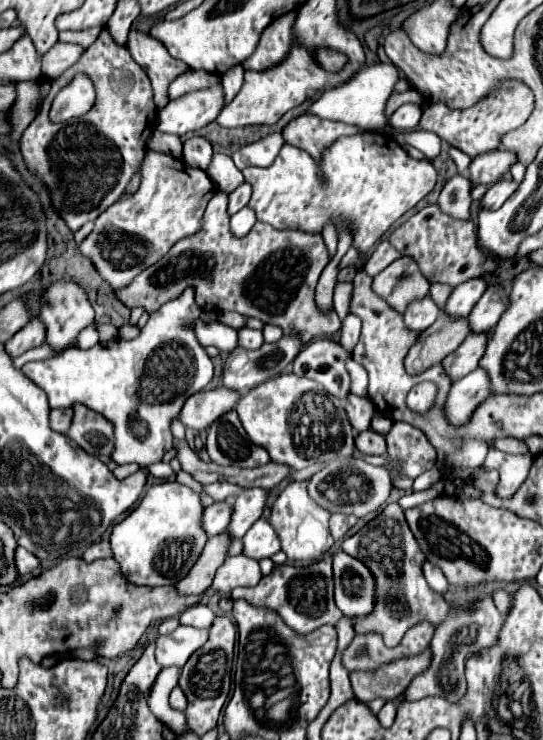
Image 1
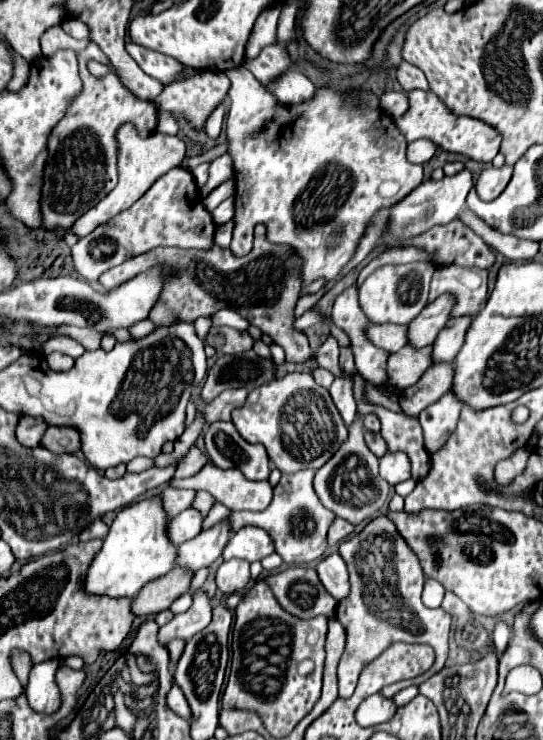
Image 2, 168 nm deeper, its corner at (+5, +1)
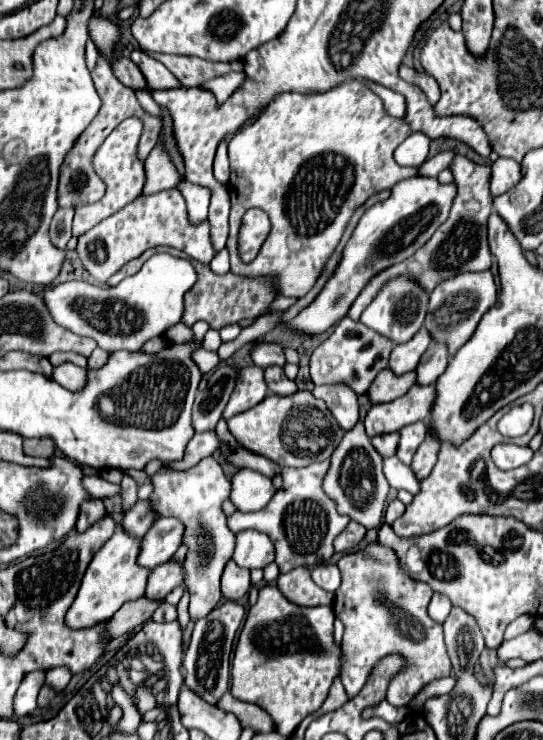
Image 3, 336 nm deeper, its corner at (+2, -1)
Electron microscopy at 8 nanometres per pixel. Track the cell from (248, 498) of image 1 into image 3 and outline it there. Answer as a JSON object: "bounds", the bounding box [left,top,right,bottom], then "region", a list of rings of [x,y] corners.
{"bounds":[144,562,184,600],"region":[[[166,562],[166,564],[162,564],[162,566],[158,566],[158,568],[154,568],[150,572],[144,598],[148,598],[148,600],[164,600],[166,594],[172,588],[184,584],[182,580],[184,580],[182,562]]]}

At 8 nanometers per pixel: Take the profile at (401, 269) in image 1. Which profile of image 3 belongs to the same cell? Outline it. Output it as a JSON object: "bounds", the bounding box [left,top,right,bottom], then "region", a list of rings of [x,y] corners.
{"bounds":[360,276,428,344],"region":[[[398,276],[398,278],[390,280],[378,292],[378,296],[372,300],[372,304],[364,310],[360,322],[364,326],[376,330],[380,336],[386,336],[388,340],[392,340],[396,344],[404,344],[422,328],[424,316],[426,316],[426,306],[428,306],[428,292],[424,292],[424,288],[420,284],[412,284],[412,280],[408,280],[406,276]]]}

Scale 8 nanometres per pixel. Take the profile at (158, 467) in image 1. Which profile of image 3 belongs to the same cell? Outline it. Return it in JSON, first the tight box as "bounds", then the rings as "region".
{"bounds":[120,476,138,512],"region":[[[124,476],[122,478],[122,490],[120,490],[120,496],[122,496],[122,512],[128,512],[136,504],[136,500],[138,500],[136,498],[136,490],[138,490],[136,482],[132,478]]]}

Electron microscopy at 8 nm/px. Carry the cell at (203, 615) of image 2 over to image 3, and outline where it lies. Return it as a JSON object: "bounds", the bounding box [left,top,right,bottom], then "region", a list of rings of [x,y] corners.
{"bounds":[148,456,236,620],"region":[[[208,456],[188,470],[174,470],[164,464],[152,476],[152,486],[154,492],[148,498],[152,510],[158,516],[174,516],[184,524],[182,544],[188,546],[182,564],[184,588],[190,592],[190,616],[192,620],[198,620],[220,604],[220,576],[236,546],[236,536],[226,526],[226,516],[222,512],[222,502],[228,498],[230,492],[230,480],[224,476],[222,466],[212,456]]]}

